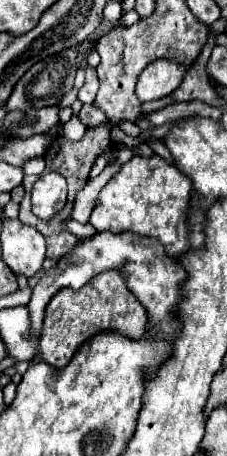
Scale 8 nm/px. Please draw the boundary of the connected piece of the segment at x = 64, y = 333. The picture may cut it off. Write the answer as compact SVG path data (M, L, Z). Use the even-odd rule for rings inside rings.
M105 271L91 279L79 291L63 289L47 305L43 331L39 337L39 351L43 361L55 369L63 369L73 359L75 351L93 335L103 331L117 331L129 339L141 339L147 329L147 311L137 297L127 289L119 271Z

